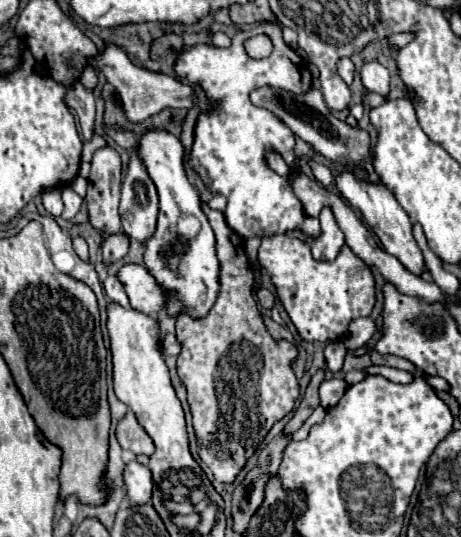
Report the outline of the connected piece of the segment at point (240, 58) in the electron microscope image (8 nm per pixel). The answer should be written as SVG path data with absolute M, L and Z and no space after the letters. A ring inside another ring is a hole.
M258 24L250 30L240 30L232 38L230 48L206 44L194 46L178 58L176 74L186 78L190 84L200 84L214 104L212 112L198 118L190 166L200 174L212 194L222 194L228 198L228 208L224 212L228 226L242 238L264 238L296 228L316 238L320 234L318 218L304 212L300 200L292 192L290 182L272 172L264 160L266 150L276 150L284 156L288 166L294 166L294 134L278 116L254 106L248 98L248 94L260 86L276 86L294 94L304 94L312 86L312 76L306 62L282 40L280 26ZM258 34L266 34L274 46L272 54L260 60L250 58L244 50L244 42Z

